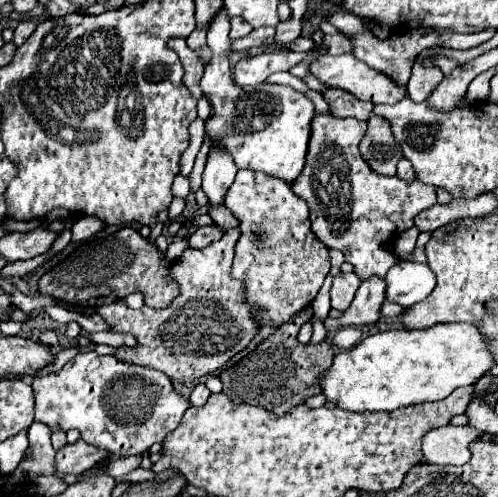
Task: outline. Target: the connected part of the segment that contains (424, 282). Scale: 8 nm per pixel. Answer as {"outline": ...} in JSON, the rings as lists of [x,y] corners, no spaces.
{"outline":[[[400,261],[386,275],[386,301],[398,303],[406,309],[406,307],[412,307],[414,303],[426,299],[434,287],[436,287],[436,277],[428,265],[412,263],[412,261]]]}

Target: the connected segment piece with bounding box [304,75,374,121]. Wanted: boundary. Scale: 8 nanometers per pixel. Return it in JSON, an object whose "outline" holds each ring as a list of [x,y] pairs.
{"outline":[[[306,75],[304,83],[306,83],[310,89],[320,91],[320,93],[324,95],[324,101],[328,103],[330,113],[332,113],[334,117],[356,117],[356,119],[368,121],[374,103],[370,103],[370,101],[360,101],[360,99],[356,99],[354,95],[348,95],[346,91],[340,91],[340,89],[334,89],[334,87],[326,87],[326,85],[320,83],[314,75]]]}

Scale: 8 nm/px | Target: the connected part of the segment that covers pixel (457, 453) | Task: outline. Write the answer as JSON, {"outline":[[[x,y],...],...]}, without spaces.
{"outline":[[[444,425],[438,429],[428,431],[428,435],[422,437],[422,455],[426,463],[436,465],[460,465],[468,461],[468,445],[476,441],[482,433],[464,425],[464,427],[452,427]]]}

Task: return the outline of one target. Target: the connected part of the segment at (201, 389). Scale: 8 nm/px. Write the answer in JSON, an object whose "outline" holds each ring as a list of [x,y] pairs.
{"outline":[[[204,383],[196,385],[194,391],[192,391],[192,395],[190,395],[190,403],[192,403],[192,407],[202,407],[202,405],[206,403],[208,395],[210,395],[210,391],[204,387]]]}

